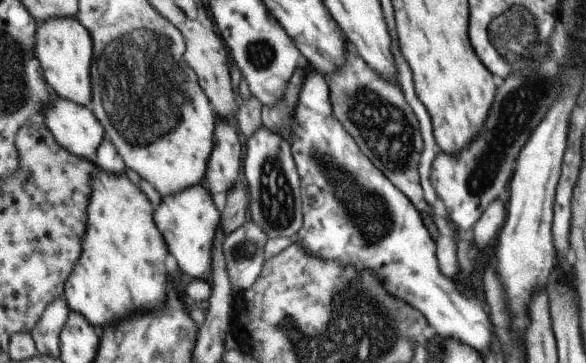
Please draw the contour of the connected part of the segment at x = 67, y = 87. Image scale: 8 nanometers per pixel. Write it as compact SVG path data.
M51 18L39 25L36 39L37 60L40 60L49 88L58 97L82 107L93 102L94 41L90 34L77 18Z

